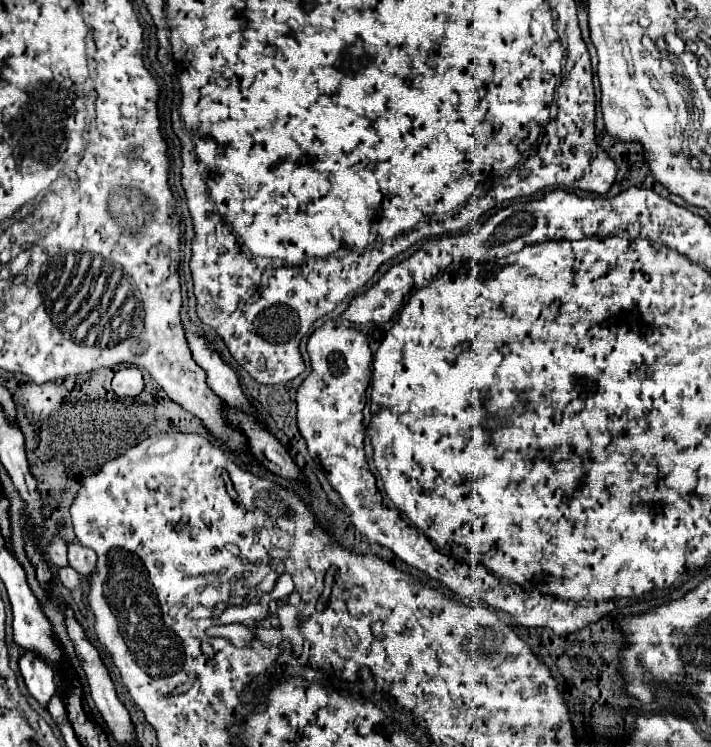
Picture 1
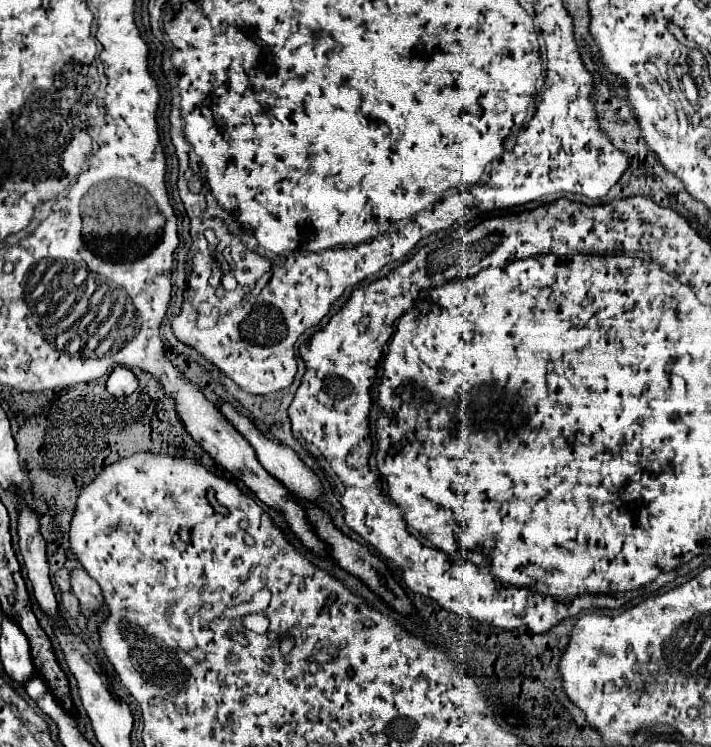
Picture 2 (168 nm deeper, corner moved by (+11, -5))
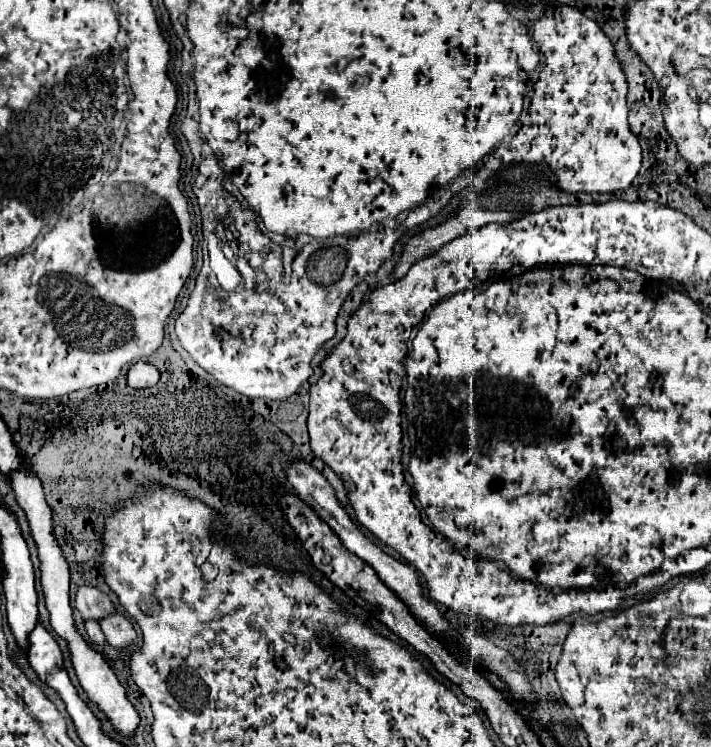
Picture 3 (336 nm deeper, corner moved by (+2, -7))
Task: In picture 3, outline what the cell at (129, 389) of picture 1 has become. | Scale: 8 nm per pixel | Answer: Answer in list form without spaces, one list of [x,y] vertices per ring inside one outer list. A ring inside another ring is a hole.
[[[136,362],[128,370],[128,386],[130,388],[148,388],[160,380],[160,372],[156,366],[148,362]]]

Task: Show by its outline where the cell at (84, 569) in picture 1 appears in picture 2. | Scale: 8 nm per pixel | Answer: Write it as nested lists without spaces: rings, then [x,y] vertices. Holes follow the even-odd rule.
[[[83,568],[71,570],[69,580],[71,580],[71,592],[79,598],[83,612],[97,612],[103,606],[99,584]]]

